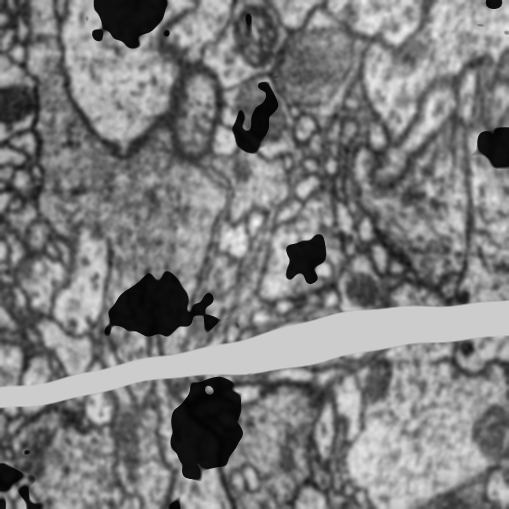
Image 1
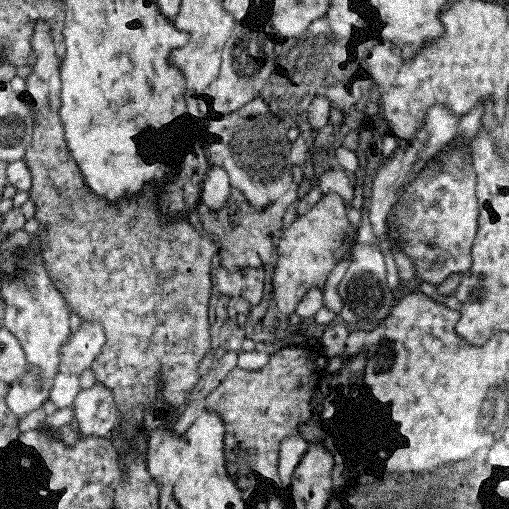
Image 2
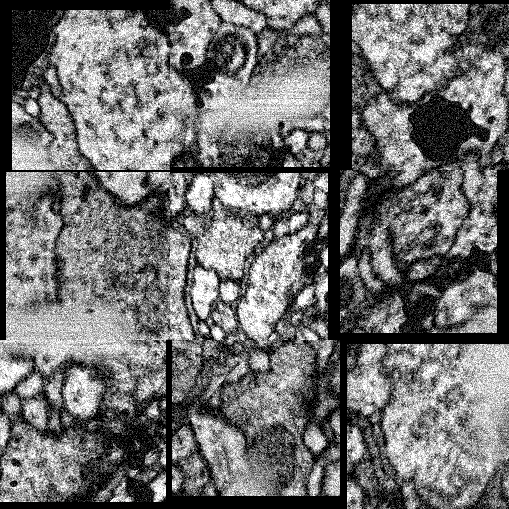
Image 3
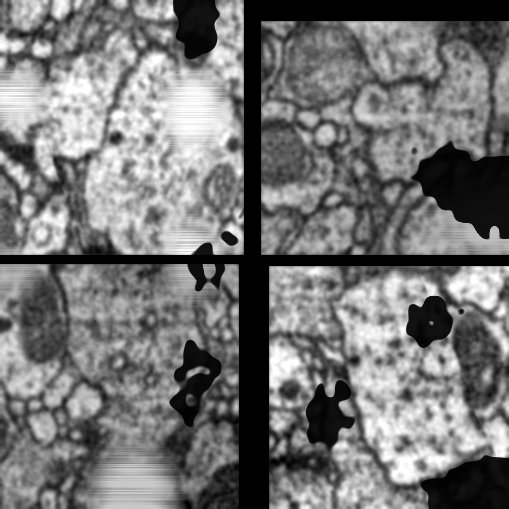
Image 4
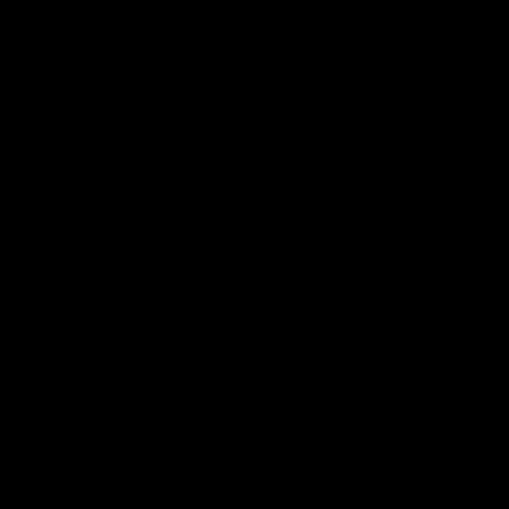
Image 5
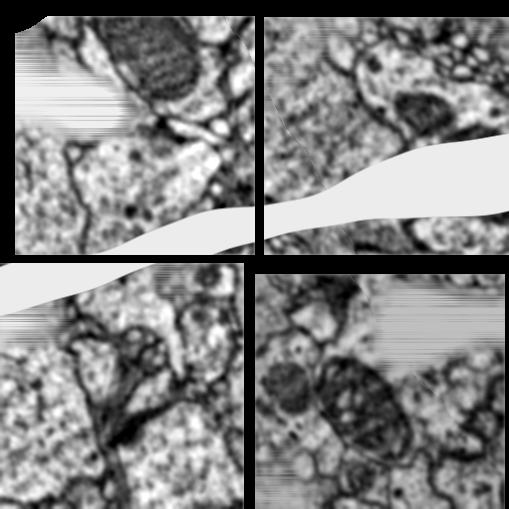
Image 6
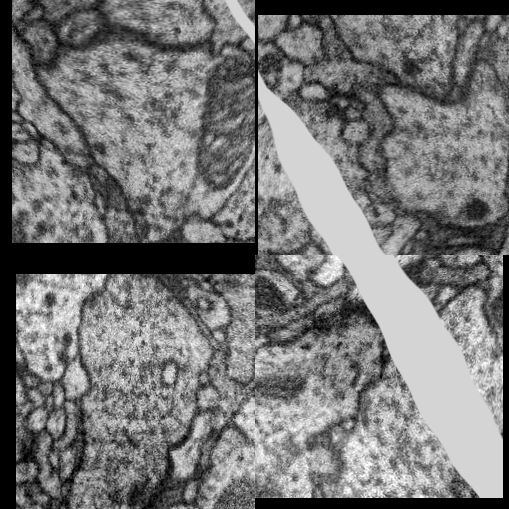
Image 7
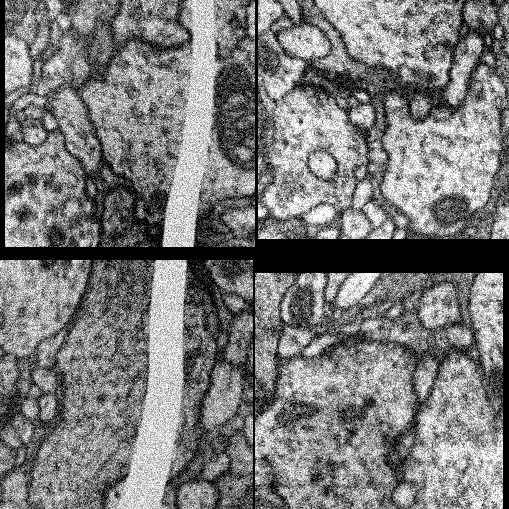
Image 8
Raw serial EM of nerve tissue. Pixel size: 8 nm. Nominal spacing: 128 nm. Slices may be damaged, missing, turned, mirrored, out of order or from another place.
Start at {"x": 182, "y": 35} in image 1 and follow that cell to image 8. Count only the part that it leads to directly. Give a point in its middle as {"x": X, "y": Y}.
{"x": 224, "y": 18}

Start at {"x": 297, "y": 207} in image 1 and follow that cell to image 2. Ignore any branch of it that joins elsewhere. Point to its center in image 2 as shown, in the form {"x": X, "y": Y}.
{"x": 315, "y": 194}

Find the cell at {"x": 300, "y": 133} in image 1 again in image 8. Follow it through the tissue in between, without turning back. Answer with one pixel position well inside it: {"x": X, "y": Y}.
{"x": 363, "y": 118}

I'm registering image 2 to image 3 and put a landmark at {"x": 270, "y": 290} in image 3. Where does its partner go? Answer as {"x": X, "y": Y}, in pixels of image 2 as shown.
{"x": 313, "y": 253}

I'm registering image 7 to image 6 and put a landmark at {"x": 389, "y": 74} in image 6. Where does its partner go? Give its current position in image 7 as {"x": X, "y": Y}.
{"x": 54, "y": 353}

